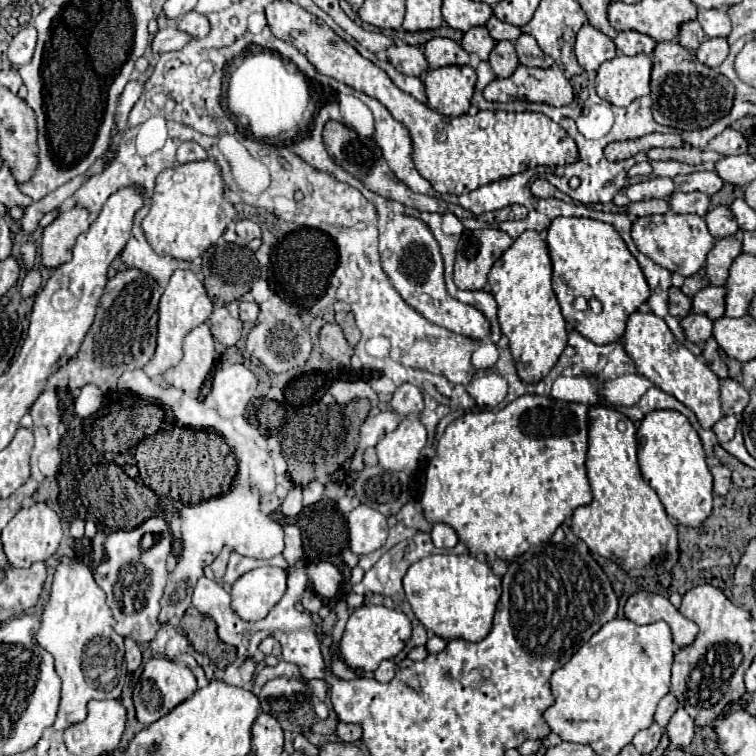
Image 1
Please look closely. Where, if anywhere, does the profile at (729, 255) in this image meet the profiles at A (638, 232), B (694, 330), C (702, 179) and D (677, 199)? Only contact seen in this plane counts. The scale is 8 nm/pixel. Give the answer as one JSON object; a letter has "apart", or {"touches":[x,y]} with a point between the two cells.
{"A":{"touches":[707,253]},"B":"apart","C":"apart","D":"apart"}

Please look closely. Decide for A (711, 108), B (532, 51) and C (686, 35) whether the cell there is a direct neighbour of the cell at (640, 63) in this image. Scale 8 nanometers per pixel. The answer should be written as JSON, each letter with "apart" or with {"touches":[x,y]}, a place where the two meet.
{"A":{"touches":[650,75]},"B":"apart","C":"apart"}

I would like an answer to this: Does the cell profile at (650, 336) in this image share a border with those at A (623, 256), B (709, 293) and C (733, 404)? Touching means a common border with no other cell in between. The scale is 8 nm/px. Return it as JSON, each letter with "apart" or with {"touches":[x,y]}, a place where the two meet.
{"A":{"touches":[627,321]},"B":"apart","C":{"touches":[720,398]}}

